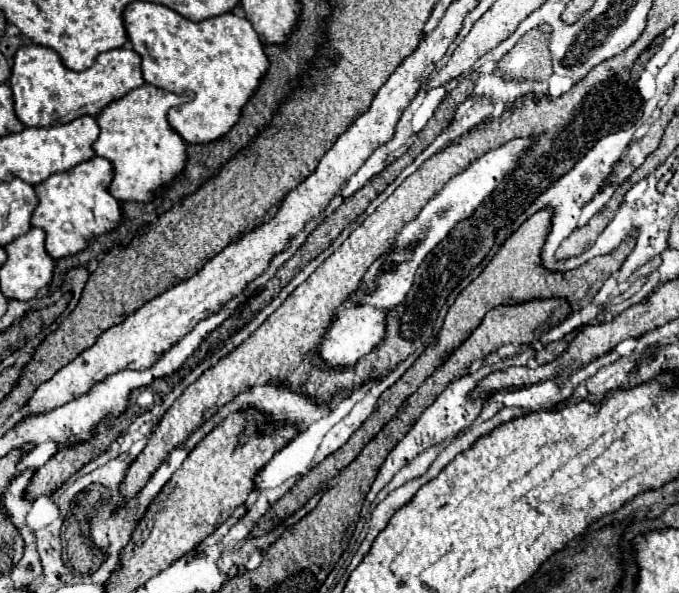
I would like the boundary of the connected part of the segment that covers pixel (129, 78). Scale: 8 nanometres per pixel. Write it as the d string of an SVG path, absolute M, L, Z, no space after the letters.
M28 45L14 55L10 87L14 93L14 109L26 127L54 127L66 123L70 117L98 115L108 103L122 99L136 87L144 85L140 55L134 49L110 49L98 55L96 65L86 71L72 71L64 67L60 55L50 47Z

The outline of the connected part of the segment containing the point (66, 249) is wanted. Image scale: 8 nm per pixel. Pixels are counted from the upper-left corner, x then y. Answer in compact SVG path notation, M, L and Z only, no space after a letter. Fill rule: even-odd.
M94 157L68 171L54 173L34 187L40 203L32 215L32 225L46 231L46 251L52 259L62 259L84 251L92 243L92 237L100 237L120 227L124 219L120 211L120 201L114 199L108 191L112 179L112 163L104 157Z

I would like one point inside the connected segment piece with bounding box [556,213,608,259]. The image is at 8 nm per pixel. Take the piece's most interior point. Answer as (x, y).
(580, 239)

